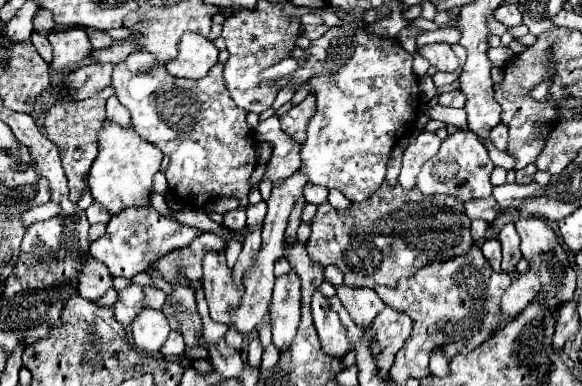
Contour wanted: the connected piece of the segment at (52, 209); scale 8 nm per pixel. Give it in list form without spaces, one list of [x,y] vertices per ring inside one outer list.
[[[45,203],[41,207],[35,207],[35,209],[29,209],[23,213],[21,221],[25,223],[25,227],[31,227],[33,223],[37,221],[43,221],[43,219],[49,219],[49,217],[55,217],[61,213],[61,207],[57,203]]]

